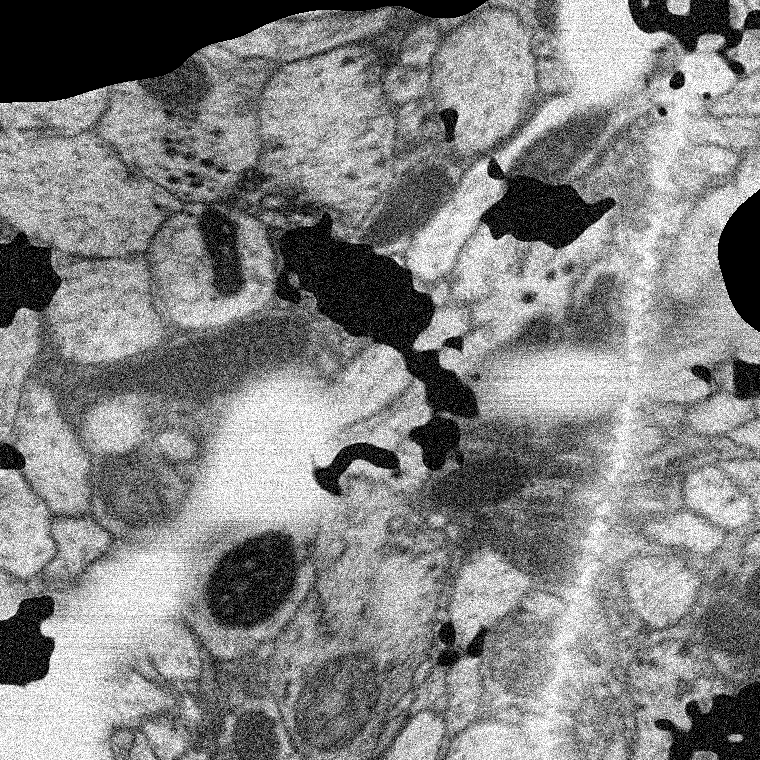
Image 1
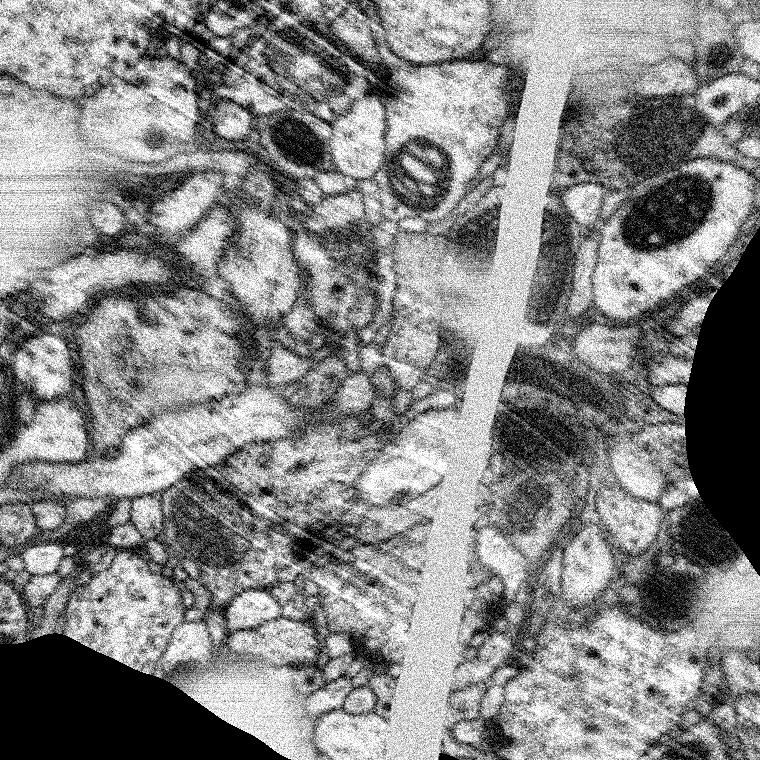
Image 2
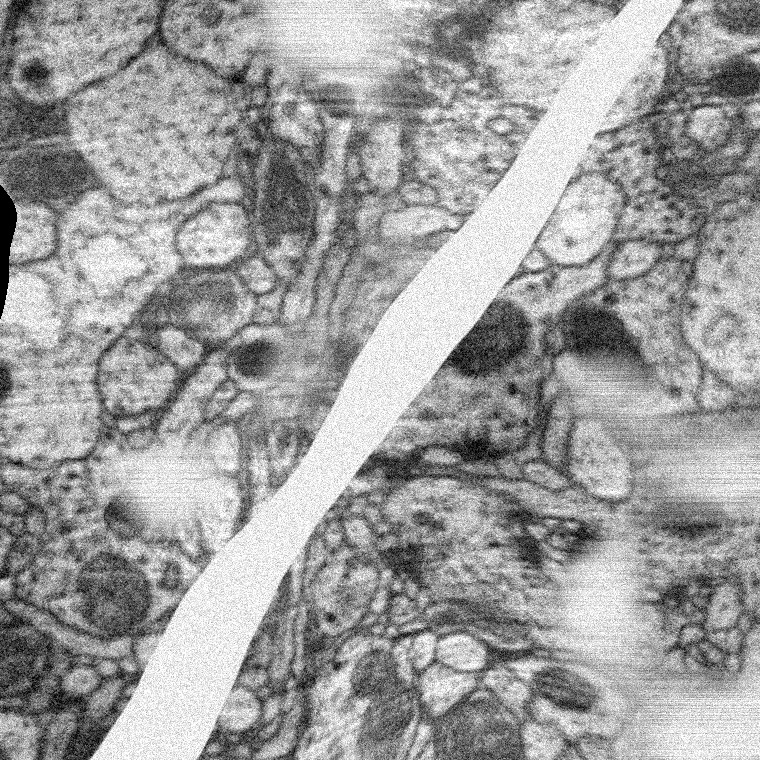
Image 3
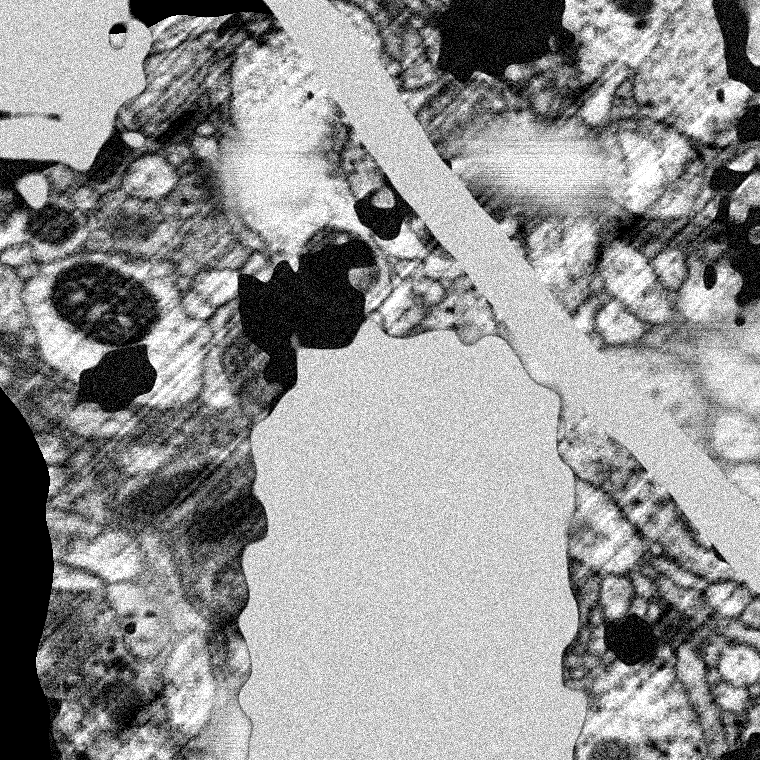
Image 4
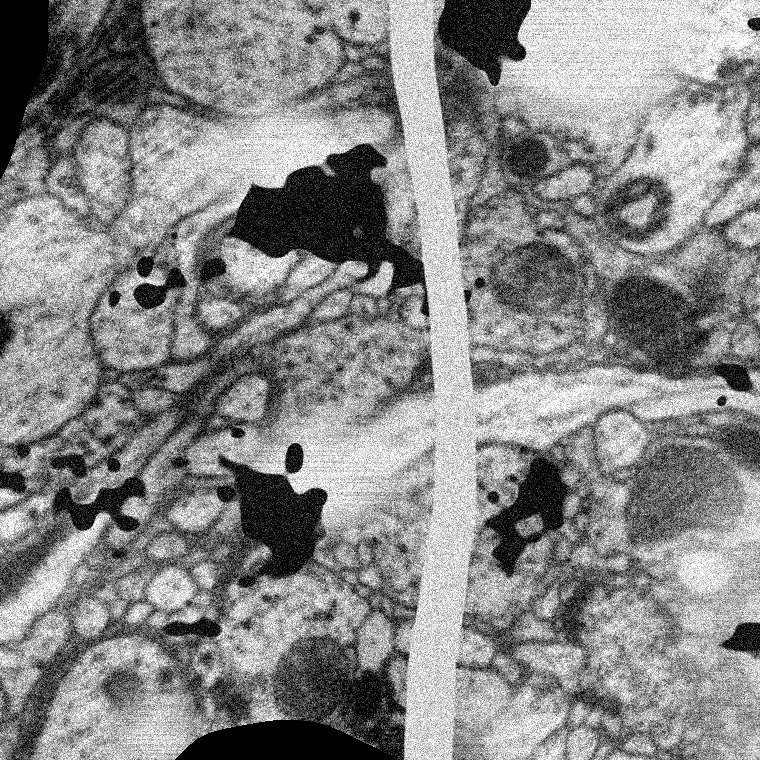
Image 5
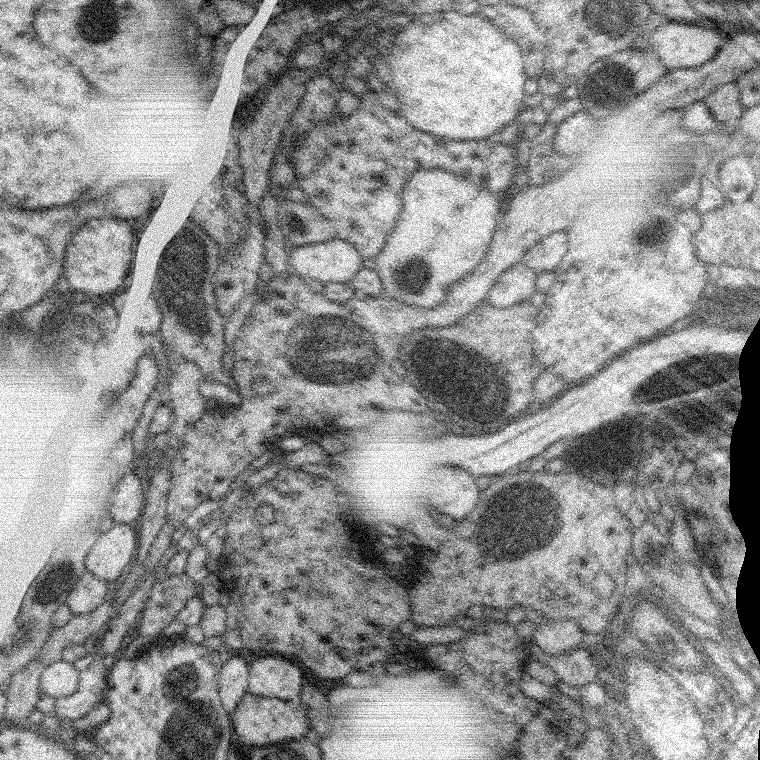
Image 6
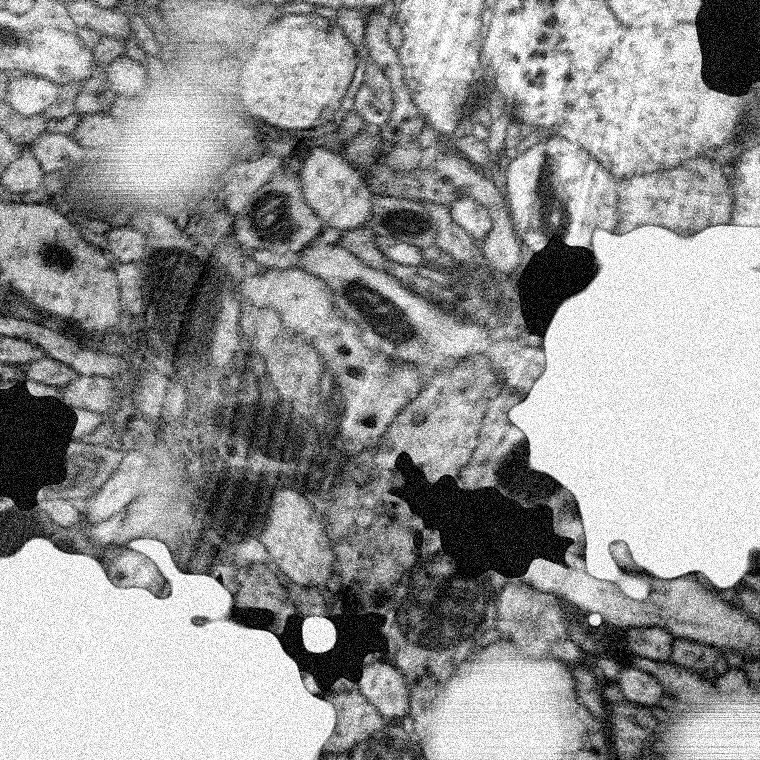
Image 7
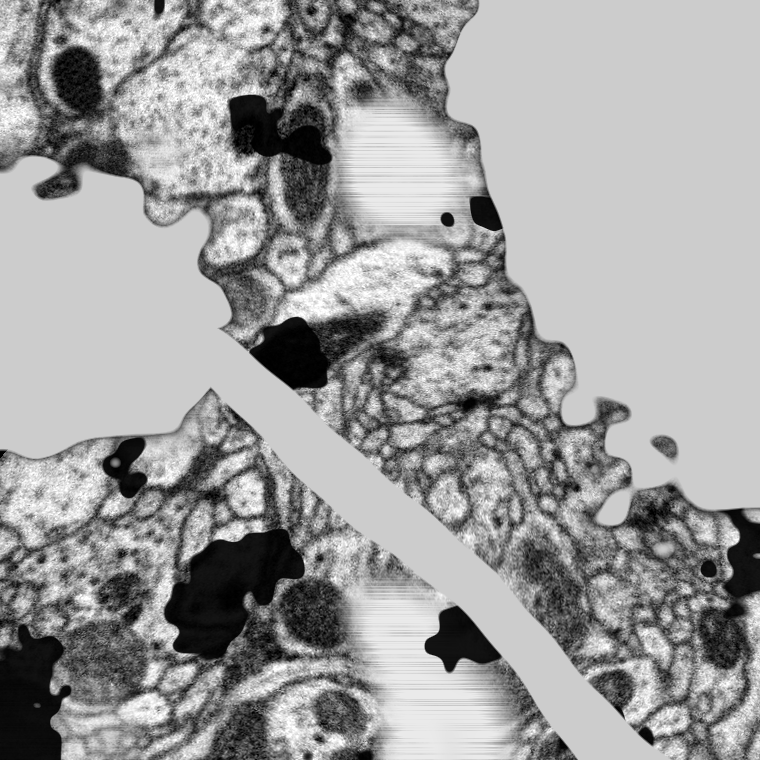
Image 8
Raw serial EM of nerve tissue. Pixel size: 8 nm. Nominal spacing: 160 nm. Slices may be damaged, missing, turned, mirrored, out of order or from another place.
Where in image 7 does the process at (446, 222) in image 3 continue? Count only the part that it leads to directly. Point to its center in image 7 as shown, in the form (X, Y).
(335, 192)

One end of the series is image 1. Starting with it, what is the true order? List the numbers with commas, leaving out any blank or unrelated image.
1, 7, 2, 4, 5, 6, 3, 8

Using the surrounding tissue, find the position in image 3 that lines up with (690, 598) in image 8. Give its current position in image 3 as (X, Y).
(694, 651)

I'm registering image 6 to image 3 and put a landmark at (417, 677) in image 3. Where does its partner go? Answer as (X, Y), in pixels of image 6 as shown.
(224, 700)

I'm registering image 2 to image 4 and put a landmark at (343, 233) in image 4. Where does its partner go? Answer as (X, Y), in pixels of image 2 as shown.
(405, 153)

